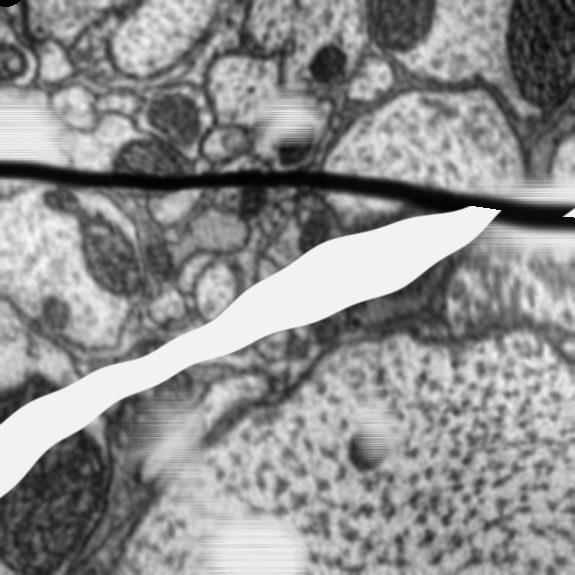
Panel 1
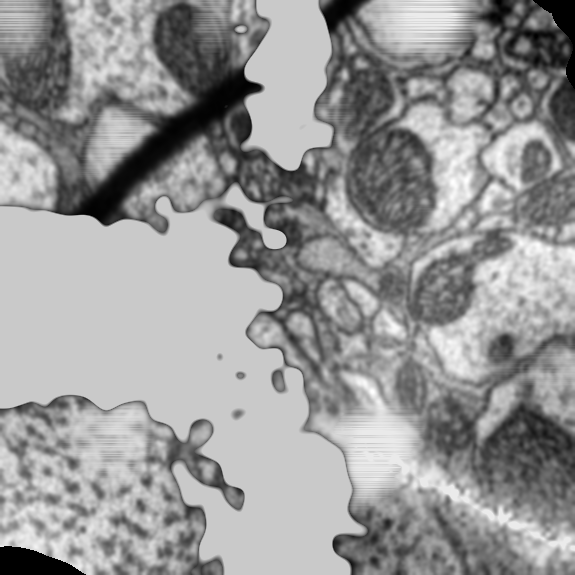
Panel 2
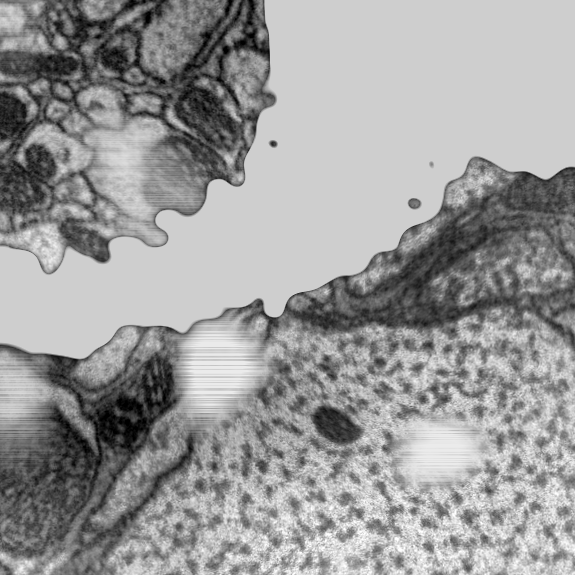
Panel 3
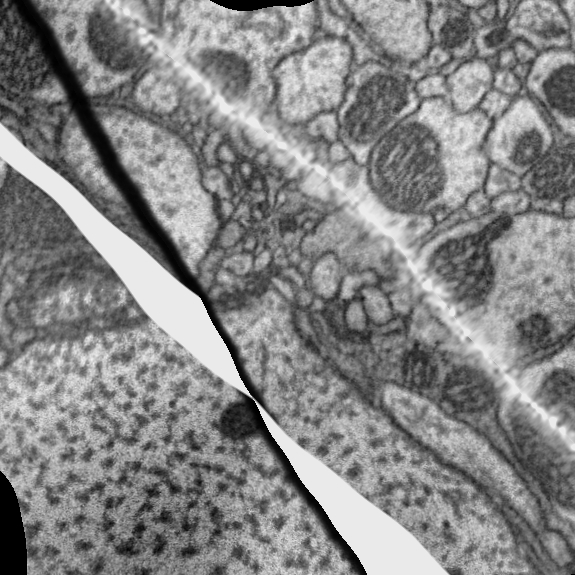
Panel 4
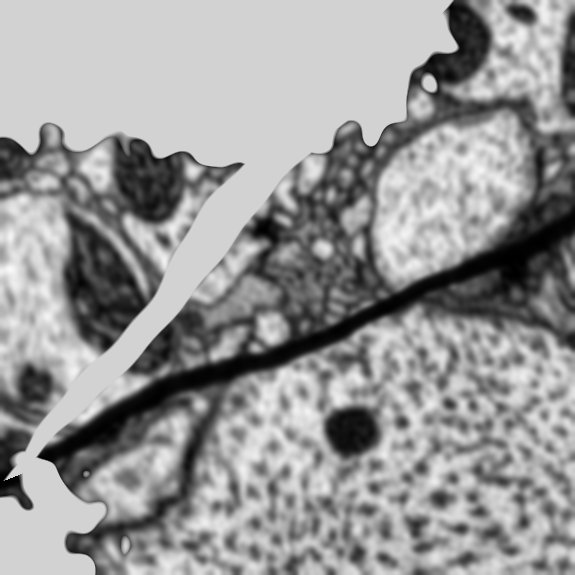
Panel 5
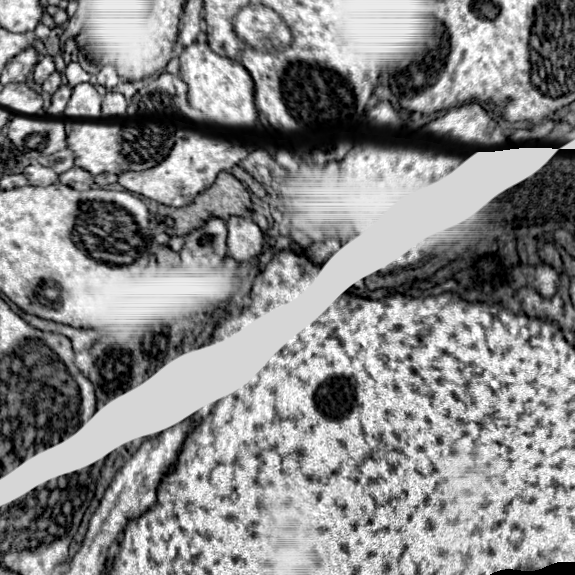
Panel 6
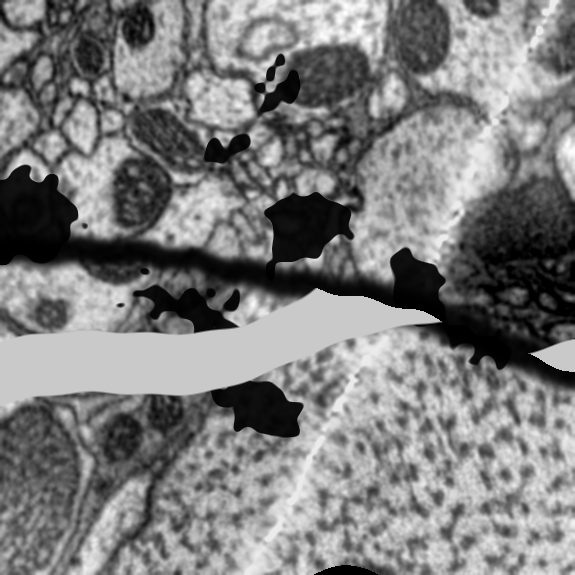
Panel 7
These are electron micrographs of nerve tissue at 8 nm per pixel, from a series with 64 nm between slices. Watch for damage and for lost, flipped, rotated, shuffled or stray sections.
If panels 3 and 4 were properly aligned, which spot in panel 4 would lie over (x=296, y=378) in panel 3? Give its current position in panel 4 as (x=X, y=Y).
(x=259, y=367)

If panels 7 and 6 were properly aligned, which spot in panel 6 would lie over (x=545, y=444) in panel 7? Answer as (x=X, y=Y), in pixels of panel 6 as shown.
(x=529, y=447)

